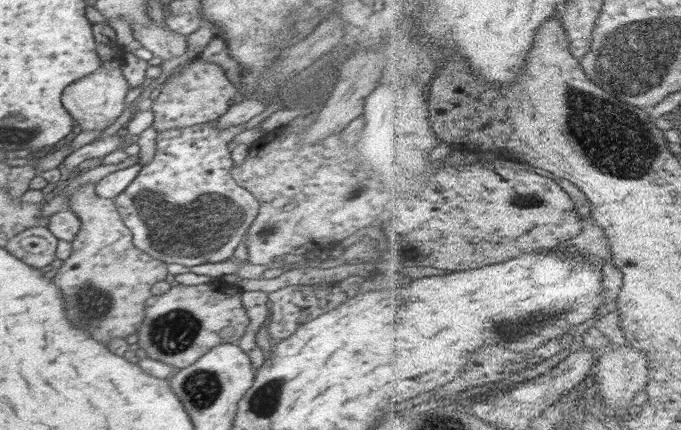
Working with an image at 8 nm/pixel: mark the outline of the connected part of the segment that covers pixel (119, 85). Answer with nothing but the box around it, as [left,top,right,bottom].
[64,42,129,132]

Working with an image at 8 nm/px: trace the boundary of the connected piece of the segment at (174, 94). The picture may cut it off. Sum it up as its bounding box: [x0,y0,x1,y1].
[151,58,239,133]

